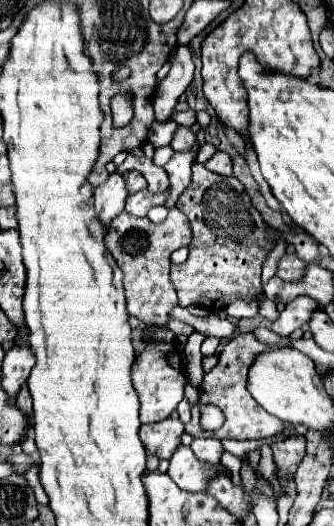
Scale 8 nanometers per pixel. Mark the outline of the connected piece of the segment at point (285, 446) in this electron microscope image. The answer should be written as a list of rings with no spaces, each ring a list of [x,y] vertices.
[[[288,437],[282,441],[276,441],[272,445],[274,453],[274,465],[284,471],[296,471],[298,463],[302,461],[306,453],[306,439],[304,437]]]

